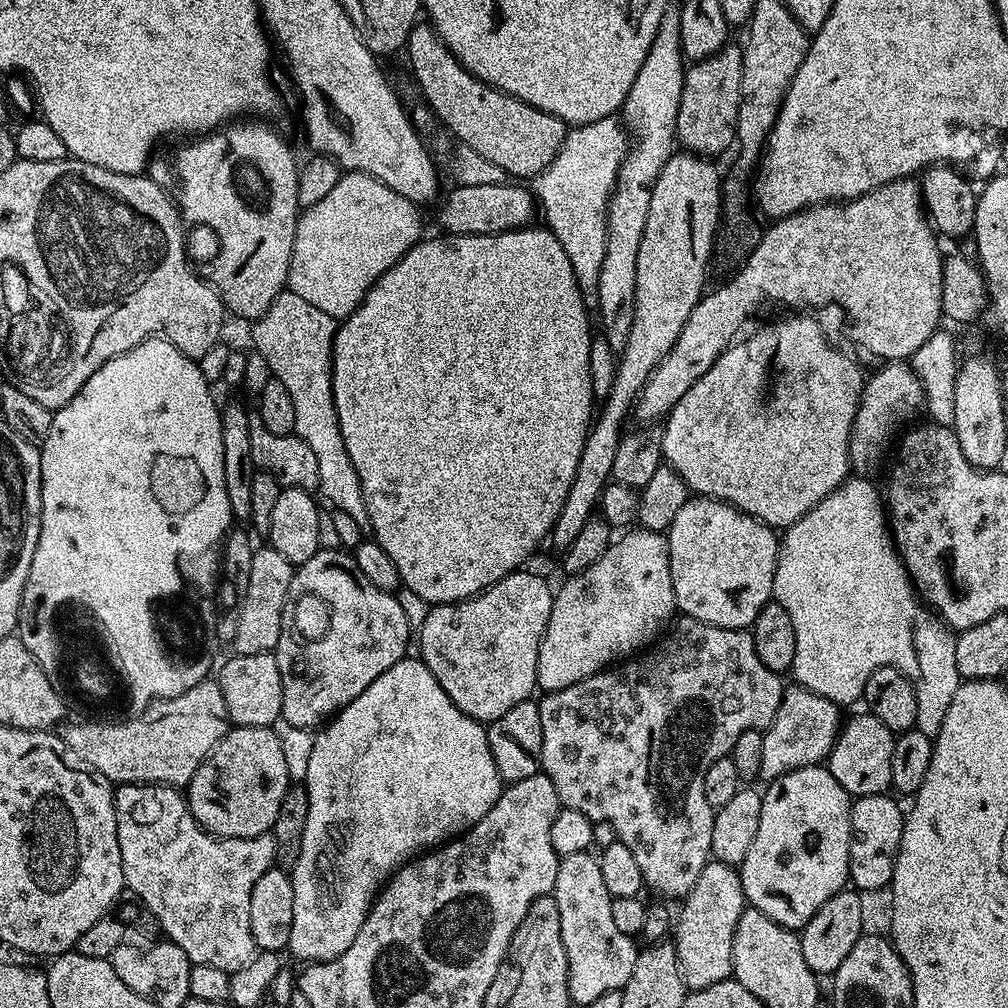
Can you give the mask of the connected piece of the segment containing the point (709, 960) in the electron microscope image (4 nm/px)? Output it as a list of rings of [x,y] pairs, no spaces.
[[[708,863],[683,904],[680,921],[674,924],[674,943],[678,974],[685,989],[714,986],[714,982],[729,979],[732,976],[732,935],[746,907],[739,871],[730,864]]]

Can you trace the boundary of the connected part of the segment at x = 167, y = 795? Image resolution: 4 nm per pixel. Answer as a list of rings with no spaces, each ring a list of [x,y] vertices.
[[[121,784],[115,789],[116,797],[116,829],[118,830],[118,844],[122,854],[122,866],[124,867],[124,883],[127,891],[135,899],[144,905],[147,911],[164,927],[164,932],[171,943],[177,944],[193,964],[205,964],[206,966],[218,966],[218,970],[226,970],[229,974],[238,971],[250,961],[256,958],[258,949],[254,942],[254,934],[250,934],[250,890],[254,890],[254,882],[266,874],[266,870],[276,864],[276,843],[271,832],[263,832],[261,836],[246,838],[217,838],[211,832],[204,831],[200,823],[192,817],[188,809],[187,799],[180,796],[175,787],[167,784]]]

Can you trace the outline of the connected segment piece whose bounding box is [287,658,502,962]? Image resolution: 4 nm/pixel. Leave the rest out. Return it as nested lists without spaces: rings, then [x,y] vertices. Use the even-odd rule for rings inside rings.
[[[403,658],[390,666],[315,733],[310,750],[310,762],[303,783],[308,790],[306,834],[302,834],[302,854],[298,854],[298,862],[290,870],[294,886],[294,922],[290,926],[290,942],[287,951],[293,952],[300,960],[308,960],[304,962],[336,960],[341,956],[354,942],[358,930],[362,930],[364,920],[368,916],[368,911],[372,909],[382,885],[391,880],[409,860],[473,828],[488,813],[490,806],[498,802],[502,791],[502,781],[494,766],[494,758],[490,754],[485,725],[479,720],[472,720],[465,712],[458,710],[458,706],[450,702],[446,690],[438,686],[438,678],[430,674],[424,661],[419,658],[413,660]]]

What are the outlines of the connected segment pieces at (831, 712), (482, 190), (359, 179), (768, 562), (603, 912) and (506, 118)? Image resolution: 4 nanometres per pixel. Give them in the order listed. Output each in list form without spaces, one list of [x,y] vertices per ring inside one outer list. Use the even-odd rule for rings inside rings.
[[[785,687],[778,714],[764,732],[760,776],[771,782],[795,768],[805,768],[808,764],[819,765],[832,751],[832,745],[842,731],[840,712],[841,705],[809,688]]]
[[[519,183],[456,186],[440,212],[443,231],[454,236],[489,236],[495,232],[514,232],[529,227],[533,223],[532,215],[538,212],[538,204],[531,191],[528,193],[516,184]]]
[[[345,171],[321,201],[297,215],[287,291],[318,306],[337,322],[343,321],[382,274],[420,243],[420,216],[416,211],[416,204],[378,178],[366,172]]]
[[[696,494],[684,503],[678,514],[674,514],[674,522],[666,535],[676,606],[683,615],[719,628],[747,629],[773,599],[776,556],[780,553],[778,536],[771,526],[752,513],[744,512],[727,500]]]
[[[579,852],[563,857],[550,895],[556,899],[558,906],[567,963],[572,961],[572,952],[576,952],[576,964],[600,964],[600,960],[604,960],[604,964],[612,964],[612,960],[616,960],[616,964],[628,964],[628,960],[636,960],[637,941],[614,926],[614,917],[610,914],[613,896],[602,883],[600,861],[595,855]],[[596,952],[600,952],[600,956],[596,956]]]
[[[431,27],[413,28],[408,35],[407,52],[412,72],[428,99],[427,105],[439,123],[441,120],[460,139],[463,147],[482,154],[482,158],[494,162],[494,166],[502,166],[504,173],[512,178],[536,178],[554,162],[565,140],[563,120],[472,76],[440,43]]]

